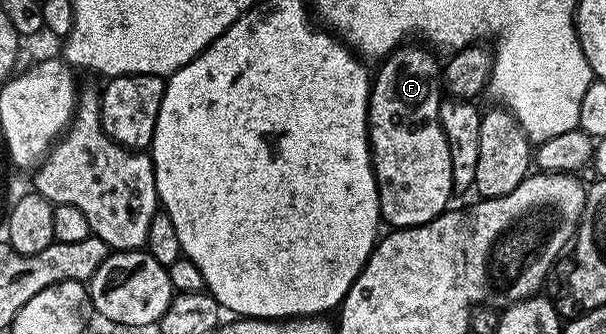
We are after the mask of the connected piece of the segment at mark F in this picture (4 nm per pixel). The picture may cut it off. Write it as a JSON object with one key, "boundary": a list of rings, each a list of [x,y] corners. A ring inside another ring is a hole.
{"boundary":[[[403,44],[383,61],[370,85],[368,122],[369,146],[372,166],[376,174],[382,221],[392,229],[422,226],[444,213],[454,195],[451,154],[439,124],[438,108],[441,105],[441,68],[434,56],[419,46]]]}

